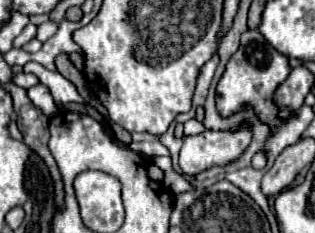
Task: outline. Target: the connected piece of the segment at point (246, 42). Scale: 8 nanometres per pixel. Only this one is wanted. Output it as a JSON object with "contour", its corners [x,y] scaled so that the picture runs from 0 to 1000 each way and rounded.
{"contour":[[[781,129],[768,146],[762,206],[749,215],[749,232],[717,275],[717,309],[686,369],[692,481],[705,498],[730,498],[768,446],[794,446],[806,464],[806,481],[838,524],[851,524],[851,541],[889,541],[895,524],[876,506],[876,455],[863,446],[863,403],[870,403],[876,369],[908,343],[914,318],[921,318],[914,249],[902,232],[876,223],[876,206],[863,206],[819,129]]]}

